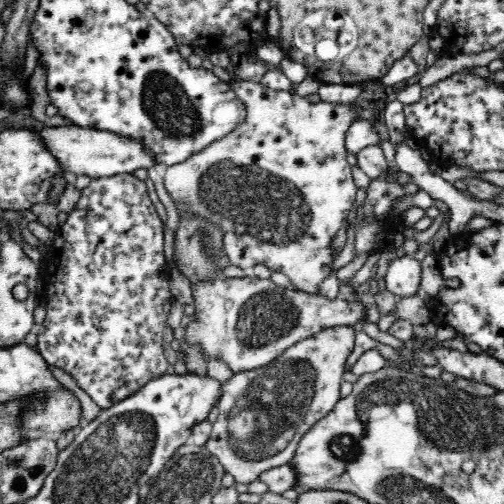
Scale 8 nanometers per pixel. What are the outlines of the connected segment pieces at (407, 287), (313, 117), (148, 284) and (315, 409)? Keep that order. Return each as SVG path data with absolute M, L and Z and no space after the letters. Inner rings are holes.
M397 258L390 263L385 276L386 291L399 297L416 296L422 267L414 258Z
M232 80L230 88L236 97L240 100L240 104L244 107L244 122L240 122L232 132L228 132L226 136L218 138L214 142L211 142L206 148L200 150L198 153L194 153L190 158L186 158L184 162L176 162L166 169L166 177L164 178L164 185L166 191L172 197L175 205L178 209L184 213L188 212L188 215L194 213L194 217L200 215L200 217L208 219L214 224L221 226L224 231L224 251L228 255L231 264L240 266L247 271L252 269L252 266L256 264L264 264L273 272L283 272L290 278L291 287L310 294L319 294L328 299L334 299L338 295L339 280L335 273L338 269L347 265L355 257L356 249L354 247L354 240L356 239L355 223L358 217L358 211L366 200L366 189L357 188L353 182L352 174L350 172L350 164L346 161L347 148L345 147L345 134L351 125L350 122L356 118L356 109L358 106L356 103L350 104L334 104L328 103L326 100L321 100L318 103L310 103L307 97L298 95L292 95L289 91L283 90L271 90L264 87L261 83L252 81L240 81ZM344 221L348 222L346 229L347 241L344 249L335 257L330 252L330 243L336 236L336 232L340 230Z
M125 173L124 175L92 179L87 188L80 190L80 199L76 207L68 213L68 218L66 218L66 222L62 224L62 227L58 227L56 230L57 238L55 241L48 243L47 253L45 254L42 277L45 284L46 319L35 330L38 336L37 350L40 351L47 364L58 366L58 368L62 368L64 372L70 374L80 384L80 388L84 389L84 392L91 396L98 406L106 409L119 400L124 400L128 394L136 392L148 380L160 376L160 374L166 374L170 368L170 364L164 355L162 340L164 340L164 331L169 327L170 310L172 305L176 303L168 285L172 265L166 263L164 259L162 220L158 217L156 208L154 208L154 204L150 201L148 195L145 182L135 178L134 175Z
M334 326L320 330L318 334L305 338L287 348L266 366L244 370L233 374L221 388L218 402L218 417L210 428L206 447L218 458L225 472L235 478L236 483L248 484L257 479L264 470L288 464L296 453L300 438L320 418L334 410L340 400L340 387L345 381L342 374L352 350L354 350L354 327Z

